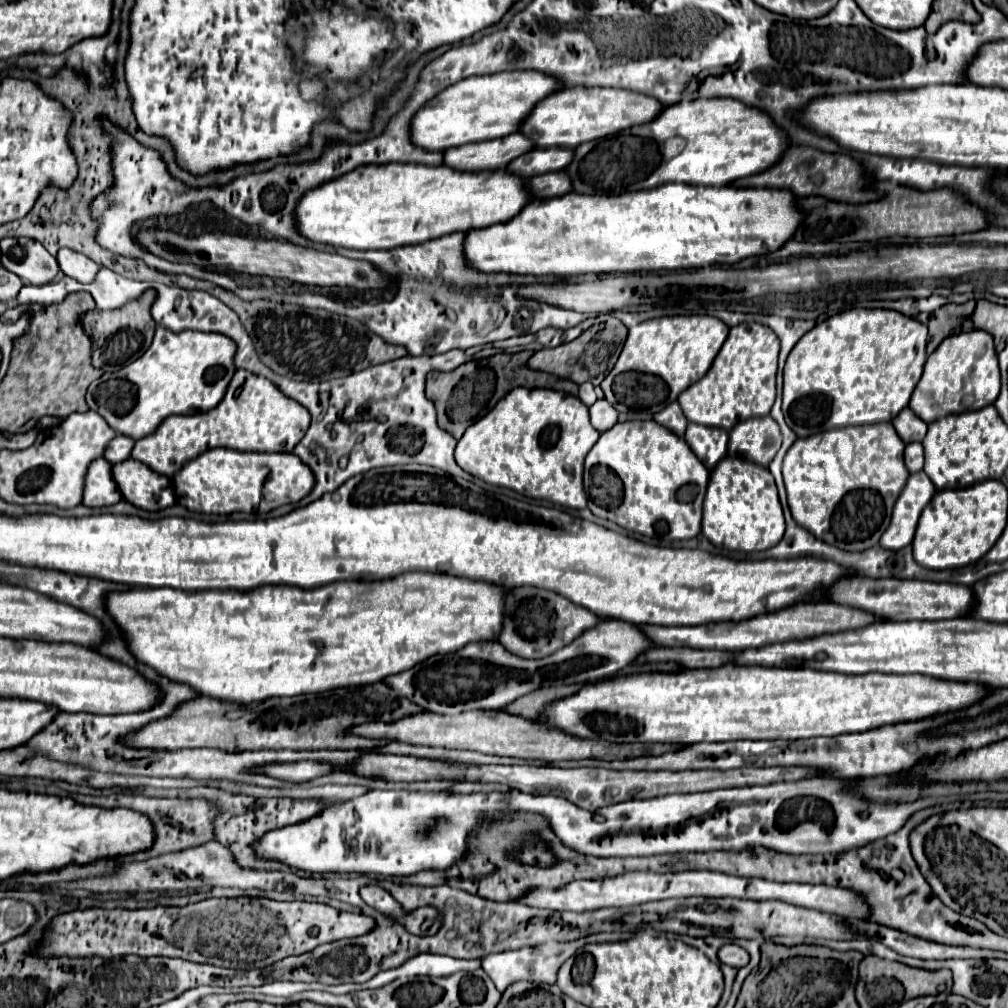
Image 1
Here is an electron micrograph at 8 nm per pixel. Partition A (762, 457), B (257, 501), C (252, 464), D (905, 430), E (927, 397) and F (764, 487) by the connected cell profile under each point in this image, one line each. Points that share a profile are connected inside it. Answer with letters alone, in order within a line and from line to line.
A
B C
D
E
F

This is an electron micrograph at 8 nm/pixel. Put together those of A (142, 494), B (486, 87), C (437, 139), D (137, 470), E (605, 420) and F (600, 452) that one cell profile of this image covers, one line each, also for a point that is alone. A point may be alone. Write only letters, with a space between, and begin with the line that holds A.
A D
B C
E
F

